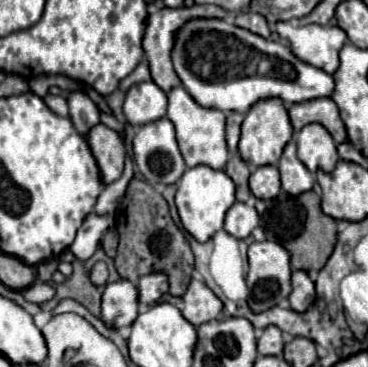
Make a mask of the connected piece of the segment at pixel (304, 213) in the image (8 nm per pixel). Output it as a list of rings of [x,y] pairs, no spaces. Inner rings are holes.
[[[281,191],[269,203],[269,211],[265,215],[265,229],[267,229],[267,239],[271,231],[273,239],[281,243],[285,249],[289,249],[291,267],[299,271],[311,271],[311,269],[319,271],[331,257],[337,241],[337,221],[321,211],[321,197],[313,191],[305,191],[297,197]],[[281,211],[283,211],[283,221],[281,221]]]

